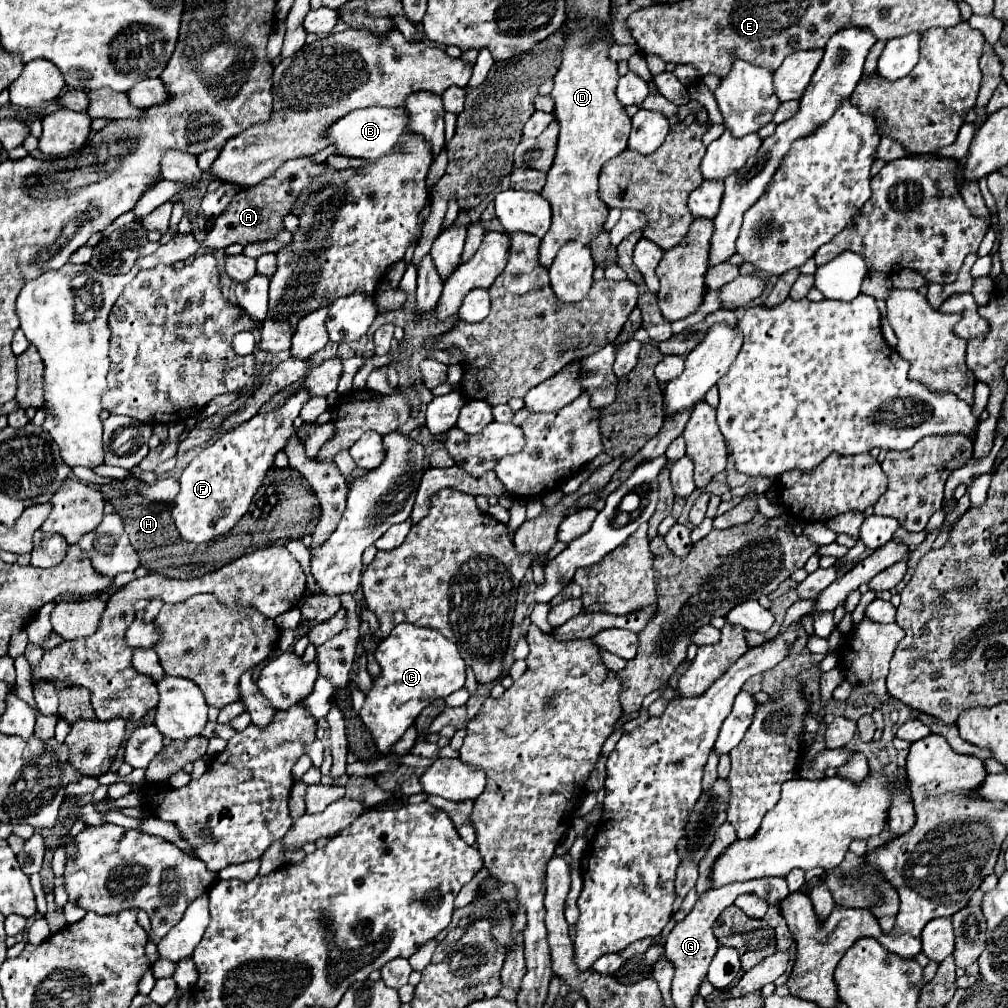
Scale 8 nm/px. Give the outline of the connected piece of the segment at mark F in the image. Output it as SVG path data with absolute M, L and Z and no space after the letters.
M306 387L298 389L280 409L254 415L250 421L224 433L212 445L204 447L200 455L192 459L192 463L182 471L180 493L172 503L172 519L186 541L212 541L228 533L240 521L240 517L248 511L256 489L264 481L266 471L272 467L274 455L284 449L286 437L294 433L292 423L308 399L310 391Z

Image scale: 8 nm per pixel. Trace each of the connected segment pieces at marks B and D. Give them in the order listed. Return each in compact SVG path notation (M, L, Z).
M370 107L370 109L358 109L340 121L332 123L326 131L324 137L330 141L330 145L336 147L338 155L346 157L358 157L358 159L378 159L386 153L390 153L398 137L406 133L406 113L402 113L402 107L396 109L386 109L386 107Z
M610 13L608 21L604 21L602 25L588 23L582 27L582 19L566 19L566 23L562 25L562 29L566 29L562 35L564 45L560 49L562 61L560 61L560 67L554 75L554 87L550 91L550 97L554 99L554 119L560 125L560 135L558 135L558 143L556 143L554 163L552 163L550 171L546 173L546 185L540 191L540 195L546 197L552 205L552 225L550 225L548 233L542 237L542 245L540 245L540 263L544 267L550 267L550 261L554 261L558 249L568 239L576 239L576 241L588 245L590 239L598 231L602 231L602 225L608 215L608 207L598 197L598 175L600 175L602 165L608 159L614 159L616 155L620 155L626 149L626 141L630 135L630 117L626 115L624 107L620 105L620 101L614 95L616 83L620 79L618 63L608 59L608 51L614 45L614 39L610 33L612 19L614 19L614 13Z

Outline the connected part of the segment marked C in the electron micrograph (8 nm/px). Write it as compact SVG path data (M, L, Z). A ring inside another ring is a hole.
M408 623L396 625L392 633L378 643L376 661L382 667L382 677L374 681L370 693L366 695L366 703L360 709L360 719L370 729L378 749L386 755L424 707L438 697L448 697L464 685L466 663L456 645L446 641L442 633Z

